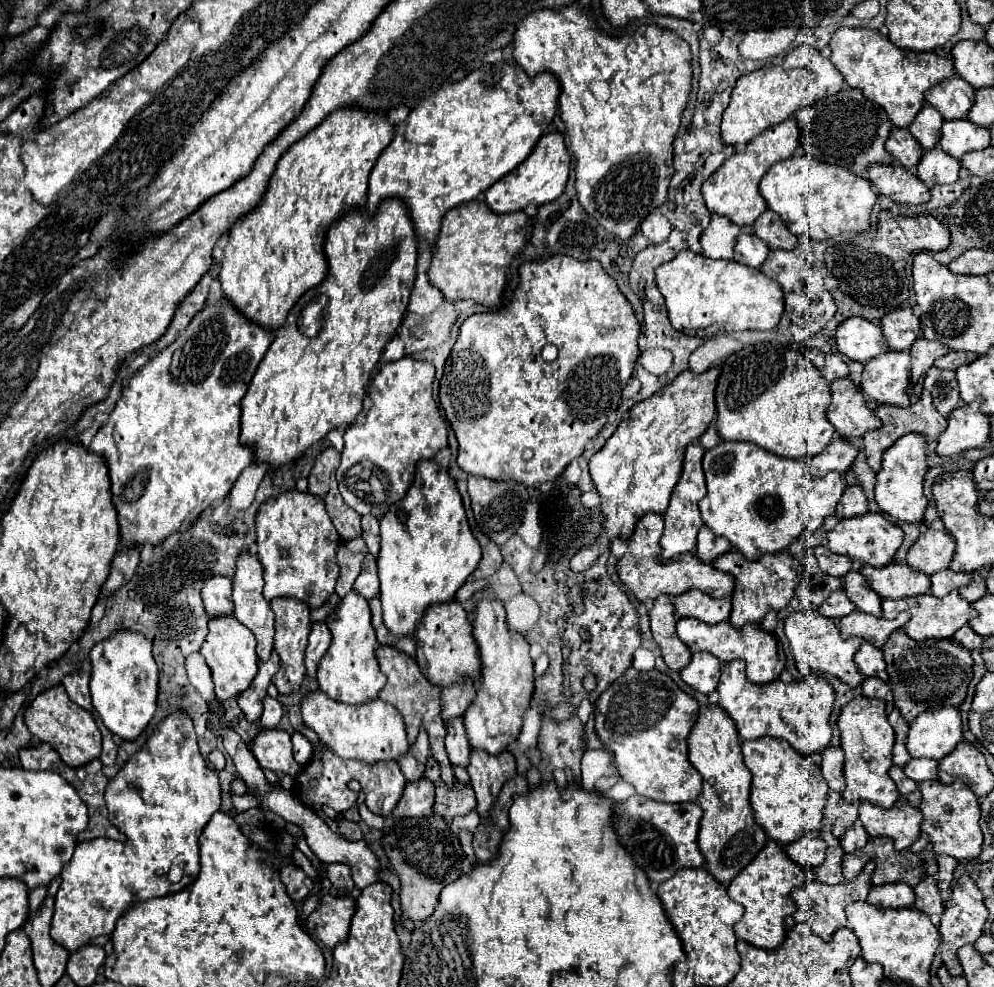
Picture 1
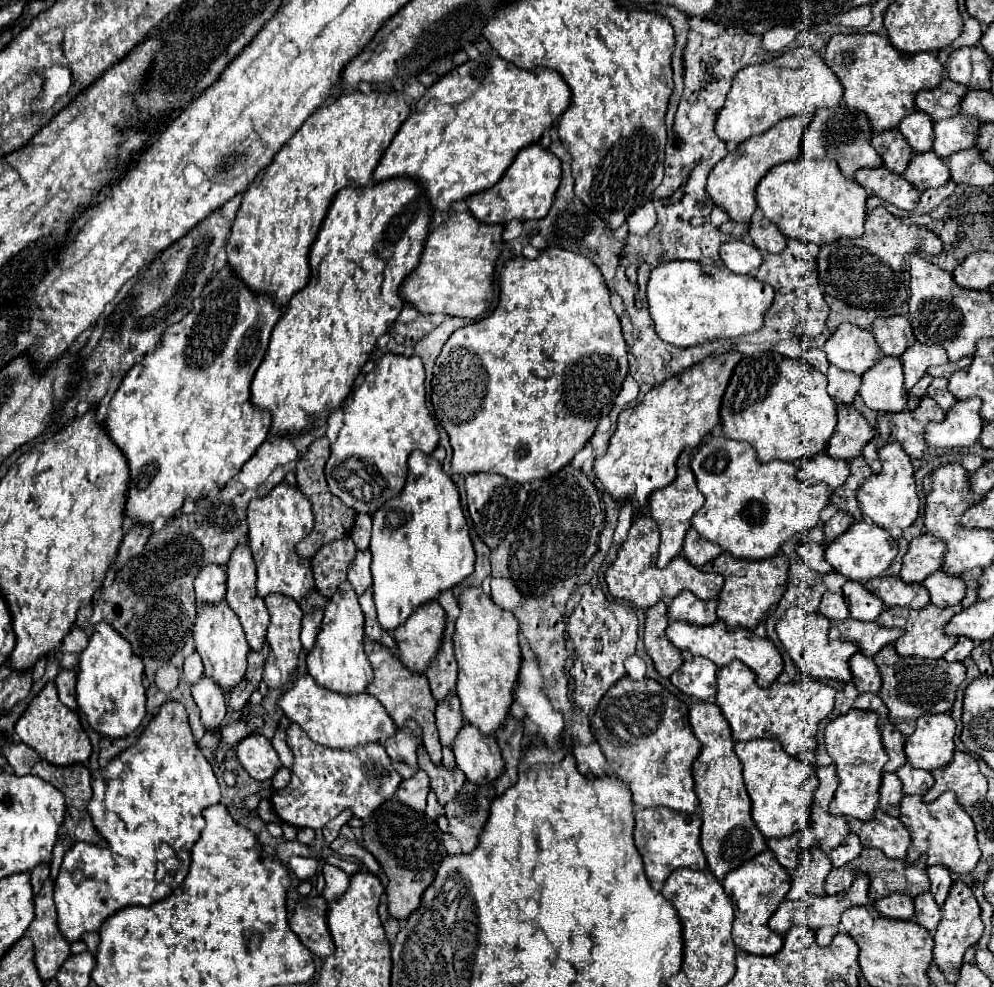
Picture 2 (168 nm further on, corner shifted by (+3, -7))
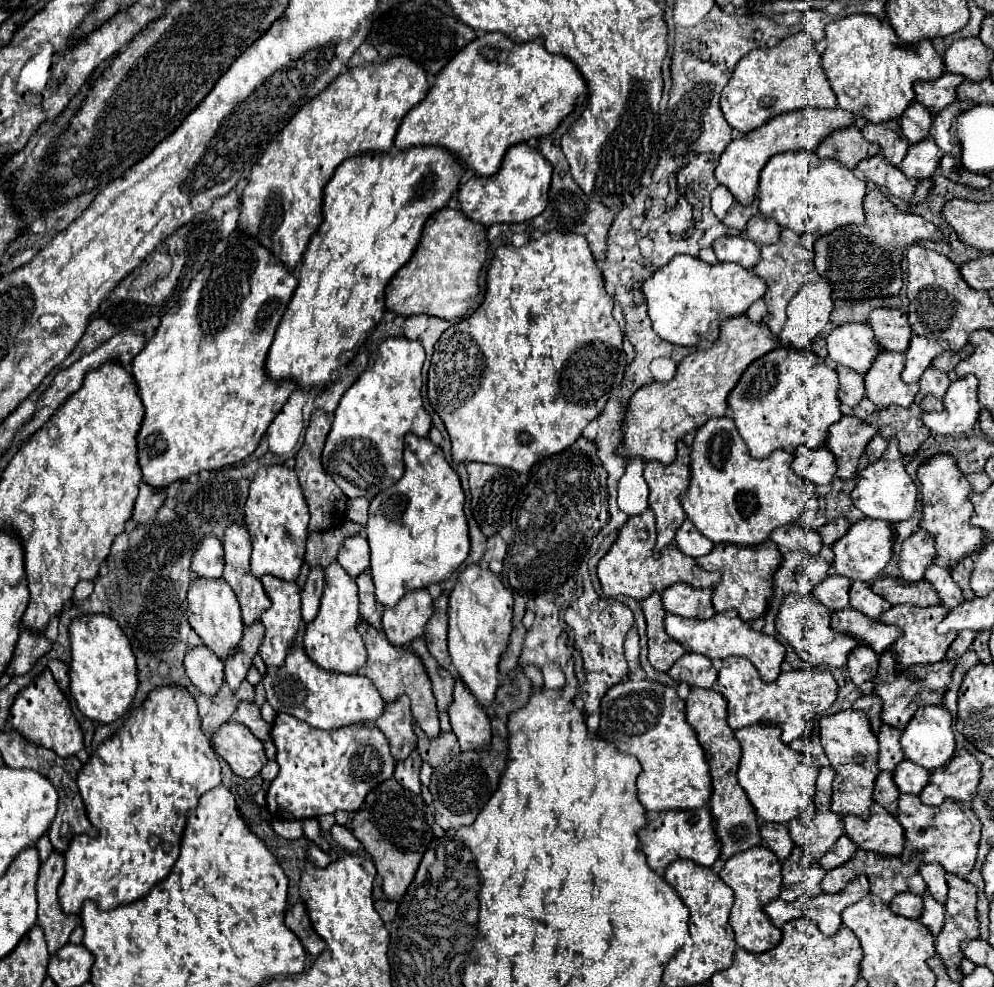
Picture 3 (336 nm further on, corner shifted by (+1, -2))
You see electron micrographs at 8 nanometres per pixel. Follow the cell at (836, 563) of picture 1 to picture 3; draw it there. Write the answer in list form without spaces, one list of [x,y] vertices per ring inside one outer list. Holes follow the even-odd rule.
[[[789,525],[787,529],[775,529],[771,533],[771,541],[777,543],[779,549],[787,551],[807,551],[809,555],[819,555],[821,549],[821,537],[815,531],[807,531],[799,525]]]

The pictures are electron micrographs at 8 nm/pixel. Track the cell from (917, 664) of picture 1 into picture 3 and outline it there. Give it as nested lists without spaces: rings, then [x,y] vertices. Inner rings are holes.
[[[887,649],[881,657],[879,657],[879,669],[877,669],[877,677],[875,677],[875,695],[863,695],[853,703],[853,709],[865,711],[869,721],[871,721],[871,729],[877,733],[881,719],[897,729],[905,729],[907,723],[911,721],[911,717],[915,715],[915,711],[919,707],[925,705],[943,705],[943,697],[951,685],[951,671],[955,669],[955,665],[945,659],[939,663],[927,663],[927,665],[913,665],[909,669],[897,671],[897,657],[895,653],[891,653],[891,649]]]

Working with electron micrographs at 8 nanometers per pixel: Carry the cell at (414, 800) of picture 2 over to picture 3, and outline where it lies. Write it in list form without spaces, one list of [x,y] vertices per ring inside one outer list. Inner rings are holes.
[[[417,751],[411,753],[411,757],[407,757],[405,761],[399,761],[395,767],[395,779],[409,789],[415,795],[421,795],[421,779],[419,779],[419,771],[421,771],[421,757]]]

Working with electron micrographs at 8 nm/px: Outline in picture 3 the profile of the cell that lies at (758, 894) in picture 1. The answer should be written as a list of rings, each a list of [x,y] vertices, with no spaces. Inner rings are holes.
[[[765,845],[747,849],[743,853],[733,855],[725,861],[723,871],[719,873],[721,879],[733,889],[735,903],[729,915],[729,925],[735,931],[735,941],[739,947],[751,951],[751,953],[763,953],[773,949],[781,941],[781,929],[777,929],[769,917],[765,915],[763,907],[779,897],[781,891],[781,861],[767,849]]]

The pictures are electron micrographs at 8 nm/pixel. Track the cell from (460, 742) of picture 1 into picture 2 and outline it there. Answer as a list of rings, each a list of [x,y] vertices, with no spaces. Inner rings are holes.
[[[455,692],[449,698],[445,698],[445,702],[437,704],[435,720],[437,720],[437,730],[439,730],[439,736],[441,736],[441,744],[451,748],[457,732],[463,726],[461,704],[459,704],[459,698],[457,698]]]

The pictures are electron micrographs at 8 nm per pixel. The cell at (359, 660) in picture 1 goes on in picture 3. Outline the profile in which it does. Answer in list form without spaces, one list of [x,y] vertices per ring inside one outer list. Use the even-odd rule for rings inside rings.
[[[339,563],[327,567],[325,571],[325,589],[321,597],[321,607],[311,625],[305,629],[305,651],[313,663],[321,669],[333,673],[357,673],[367,661],[367,649],[361,635],[357,633],[359,623],[359,599],[355,581],[341,569]]]

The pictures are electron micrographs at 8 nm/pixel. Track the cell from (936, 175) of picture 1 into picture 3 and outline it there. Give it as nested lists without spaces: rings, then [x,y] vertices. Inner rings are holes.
[[[923,139],[909,147],[907,157],[901,163],[901,171],[907,175],[907,179],[931,179],[939,167],[939,161],[943,157],[943,151],[935,145],[931,139]]]

